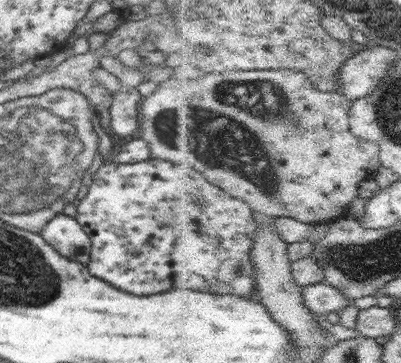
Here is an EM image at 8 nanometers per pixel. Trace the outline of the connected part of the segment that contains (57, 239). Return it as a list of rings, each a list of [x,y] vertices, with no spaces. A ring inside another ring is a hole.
[[[56,213],[54,219],[42,226],[39,234],[62,257],[82,264],[90,261],[91,239],[74,218]]]

